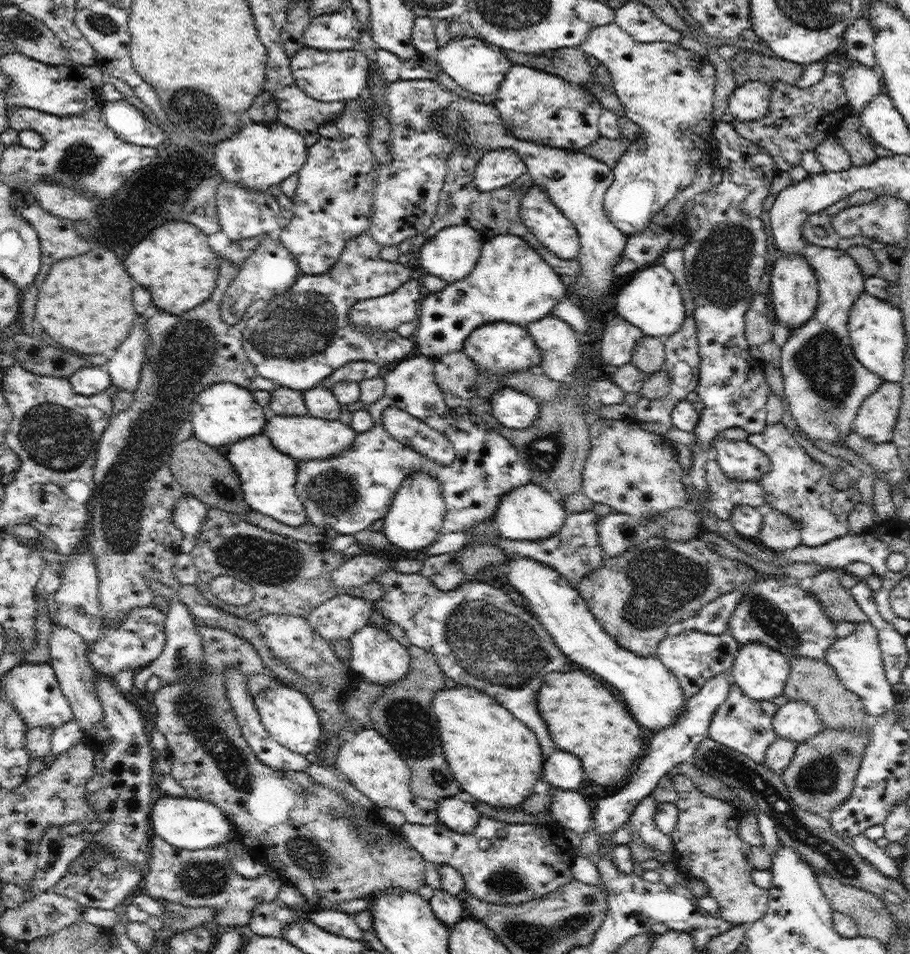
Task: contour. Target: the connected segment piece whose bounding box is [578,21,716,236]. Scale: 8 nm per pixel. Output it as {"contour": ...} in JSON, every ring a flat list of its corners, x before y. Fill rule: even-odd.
{"contour":[[614,21,610,24,595,26,588,36,579,44,578,46,586,56,591,55,599,60,600,64,603,64,607,67,610,74,612,75,612,82,614,87,612,92,621,101,621,104,626,111,626,116,634,124,638,124,644,134,641,137,638,137,634,142,633,146,629,146,627,151,621,156,621,160,616,163,616,166,613,168,614,171,614,180,610,185,610,188,606,191,606,194,603,196,603,207,605,213,607,214,608,220,612,222,616,228,619,228,622,232,628,234,636,234,637,232,642,232,649,224,652,218,654,218,655,213,660,212,671,198,674,198,675,194,682,192,695,177,695,172,697,169,697,164,702,160,706,159,707,162,712,161,712,157,715,155,715,149,712,148,711,138,713,128,715,127,716,120,713,115,713,102,712,99,715,94,715,70,714,65,710,63,707,58,698,56,694,52,684,49,679,44,672,44,668,41,658,41,658,42,636,42,627,32,624,32]]}

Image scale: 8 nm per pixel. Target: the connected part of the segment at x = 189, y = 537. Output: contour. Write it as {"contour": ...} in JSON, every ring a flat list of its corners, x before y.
{"contour":[[187,490,185,496,176,503,173,521,184,533,180,547,182,553,190,553,194,548,208,509,204,502,189,494]]}

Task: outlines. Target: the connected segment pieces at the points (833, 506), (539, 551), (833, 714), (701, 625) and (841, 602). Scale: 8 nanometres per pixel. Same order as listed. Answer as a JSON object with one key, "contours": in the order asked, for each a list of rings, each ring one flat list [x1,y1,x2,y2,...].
{"contours":[[[766,424,764,433,747,438,771,460,772,468,757,482,765,492,766,508,775,508,801,522,801,543,818,547,849,533,848,515,858,504,858,492,842,492,830,484,828,467,818,463,798,445,784,424]],[[591,510,580,511,566,515,564,526,546,540,510,540,500,537,497,545,507,554,519,554,529,556,536,562,541,562,548,567,555,569,564,577,574,588,579,587,582,577,590,575,592,571,600,569,604,565,605,556,599,539,599,526,597,516]],[[794,656,790,659,791,671,784,685,784,694,789,700,804,700,818,712,824,727,860,732,863,726,870,725,862,699,845,687,836,671,824,660,816,660,807,656]],[[738,588,728,594,716,597,716,600,705,604,690,619,687,626,708,634,722,634,729,631,730,617,744,595,743,588]],[[845,568,830,569,820,572,805,583,807,592,817,596,822,608,836,625,842,621,853,623,868,621,851,592,841,585,846,573]]]}

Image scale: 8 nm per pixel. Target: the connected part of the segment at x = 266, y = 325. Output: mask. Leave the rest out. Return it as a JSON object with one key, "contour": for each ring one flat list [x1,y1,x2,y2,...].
{"contour":[[369,232,356,235,346,241,340,258,324,274,300,274,290,289,268,301,266,309,260,311,248,321,242,332,244,354,252,362,258,374,280,387,297,391,306,391,315,387,326,376,350,362,369,361,378,367,391,362,400,362,417,354,414,338,398,340,398,344,390,340,384,331,360,329,350,325,348,312,356,302,368,298,382,297,398,290,410,279,410,269,406,265,388,262,381,257,381,246]]}

